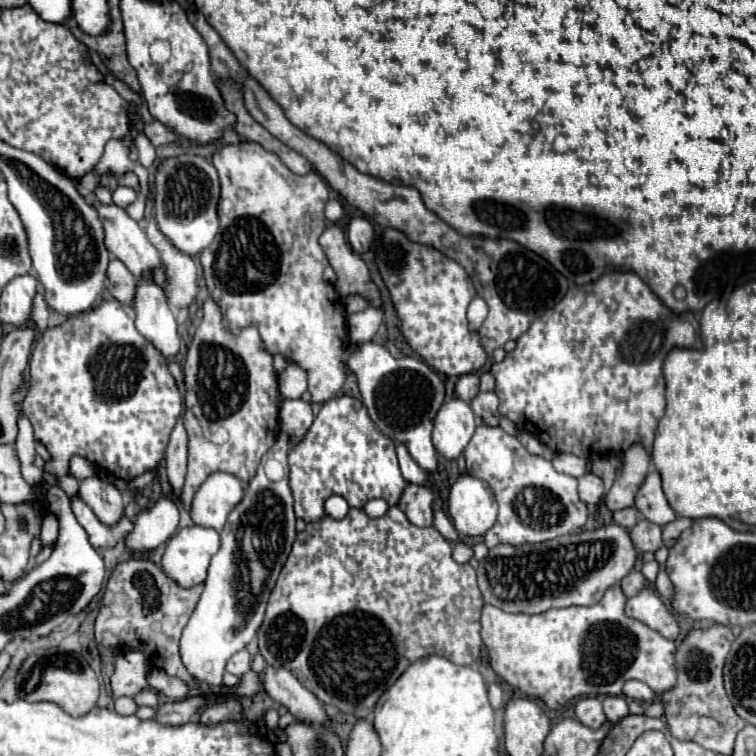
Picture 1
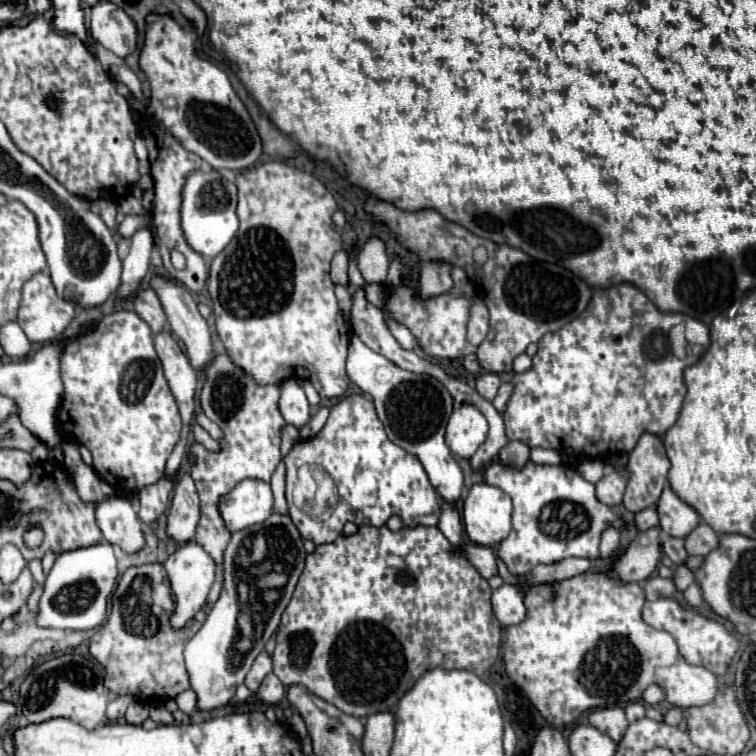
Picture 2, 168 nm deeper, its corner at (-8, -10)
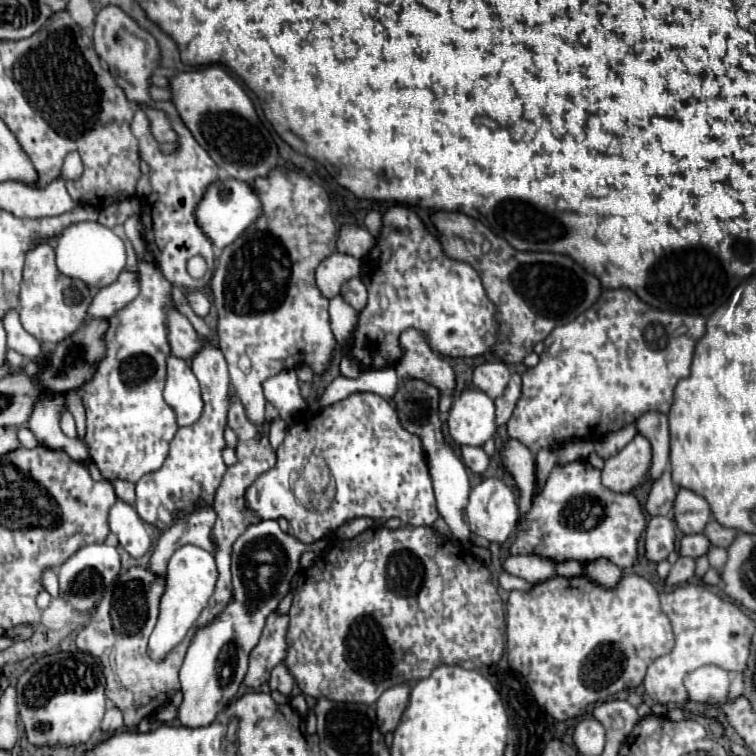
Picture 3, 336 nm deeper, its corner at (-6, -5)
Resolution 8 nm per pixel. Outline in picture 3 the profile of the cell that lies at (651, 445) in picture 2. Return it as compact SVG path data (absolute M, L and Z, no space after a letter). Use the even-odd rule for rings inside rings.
M646 412L638 418L638 432L646 434L654 446L654 462L650 468L650 478L656 480L668 466L670 458L670 434L668 434L668 416L662 412Z

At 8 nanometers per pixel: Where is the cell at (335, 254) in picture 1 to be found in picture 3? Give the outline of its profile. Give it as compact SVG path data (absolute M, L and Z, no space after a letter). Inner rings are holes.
M334 252L326 260L320 262L320 266L316 270L316 284L322 292L322 296L332 300L334 296L340 294L342 282L346 282L354 276L360 276L360 260L356 260L348 254Z

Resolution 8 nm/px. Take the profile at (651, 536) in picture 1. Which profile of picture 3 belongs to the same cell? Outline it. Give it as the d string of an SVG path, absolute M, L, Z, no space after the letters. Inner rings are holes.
M690 534L684 536L680 542L680 556L692 556L692 558L700 558L708 552L710 548L710 540L704 534Z

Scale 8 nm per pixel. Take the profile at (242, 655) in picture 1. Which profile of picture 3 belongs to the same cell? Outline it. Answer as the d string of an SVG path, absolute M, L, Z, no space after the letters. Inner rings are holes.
M272 612L266 618L266 626L262 630L260 642L250 652L250 668L244 678L244 684L248 688L260 688L268 682L270 672L274 666L278 666L288 652L288 614Z

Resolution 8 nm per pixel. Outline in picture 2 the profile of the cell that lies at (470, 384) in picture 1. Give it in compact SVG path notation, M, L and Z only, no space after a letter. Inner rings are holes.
M482 373L482 375L476 379L476 391L478 391L484 399L488 399L488 401L492 401L492 399L496 397L498 387L500 387L500 379L498 379L496 373Z

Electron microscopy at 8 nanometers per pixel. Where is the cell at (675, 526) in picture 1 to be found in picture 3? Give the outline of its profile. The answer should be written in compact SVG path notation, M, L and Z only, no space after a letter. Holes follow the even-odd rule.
M710 520L708 526L706 526L706 530L704 530L704 534L710 538L710 542L712 542L714 546L728 548L728 546L732 544L732 540L736 538L738 530L734 530L734 528L724 528L724 526L720 526L716 520Z

